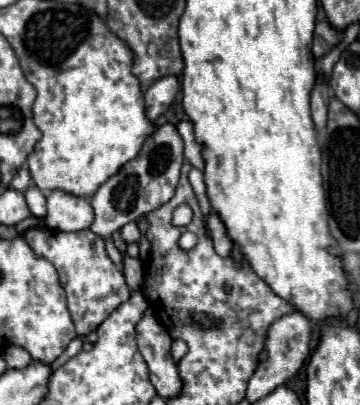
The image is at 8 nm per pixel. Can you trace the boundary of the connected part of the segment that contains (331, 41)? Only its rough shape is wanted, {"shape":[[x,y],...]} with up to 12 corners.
{"shape":[[318,22],[314,30],[312,54],[328,54],[342,38],[342,32],[328,22]]}

